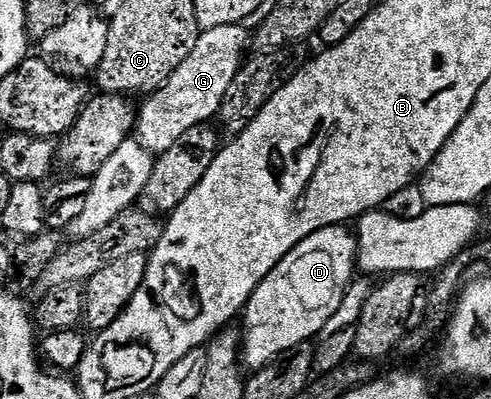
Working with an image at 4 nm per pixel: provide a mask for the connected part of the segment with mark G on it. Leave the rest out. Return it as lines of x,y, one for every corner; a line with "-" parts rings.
229,24
203,29
199,33
191,54
137,111
134,138
143,149
157,156
188,130
217,117
228,87
244,63
242,54
250,44
250,32
245,28
242,24

